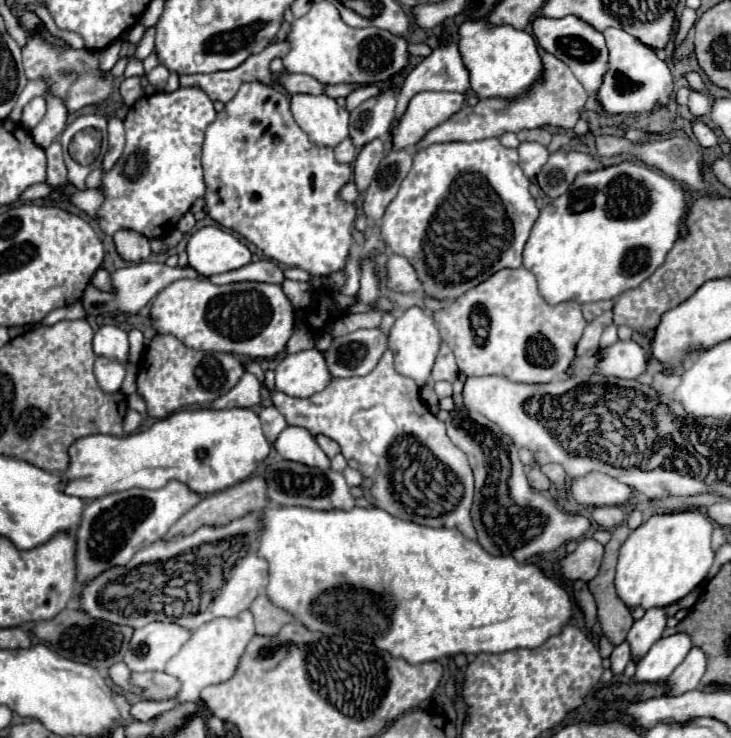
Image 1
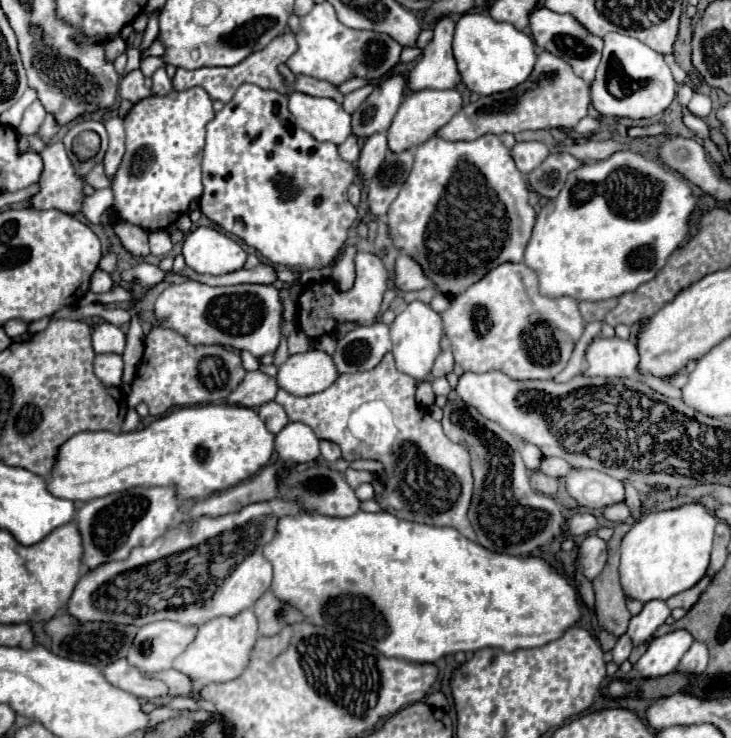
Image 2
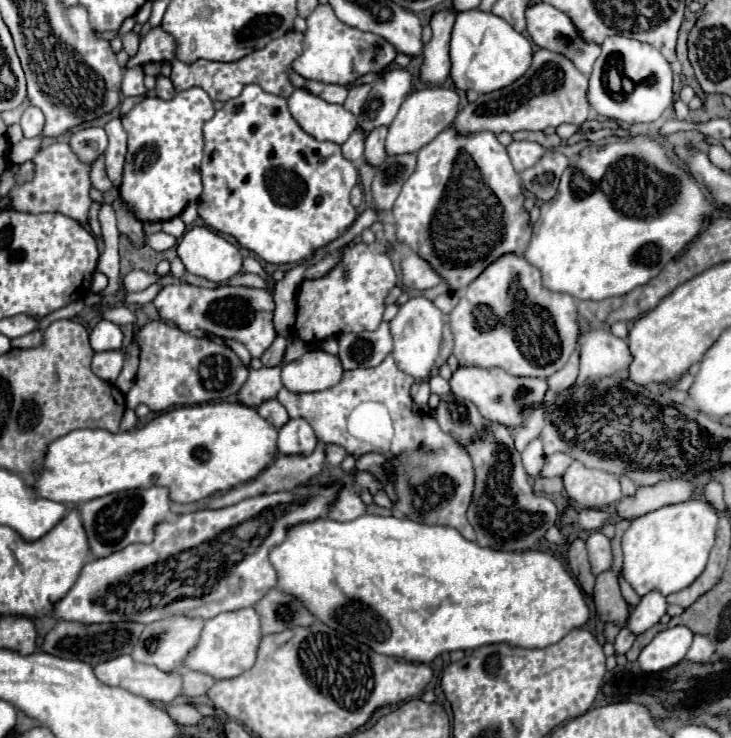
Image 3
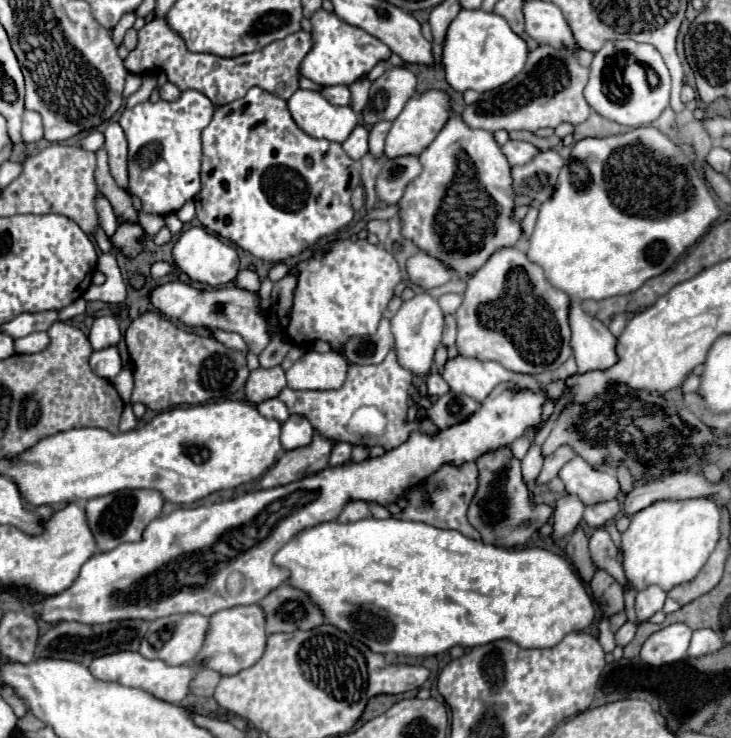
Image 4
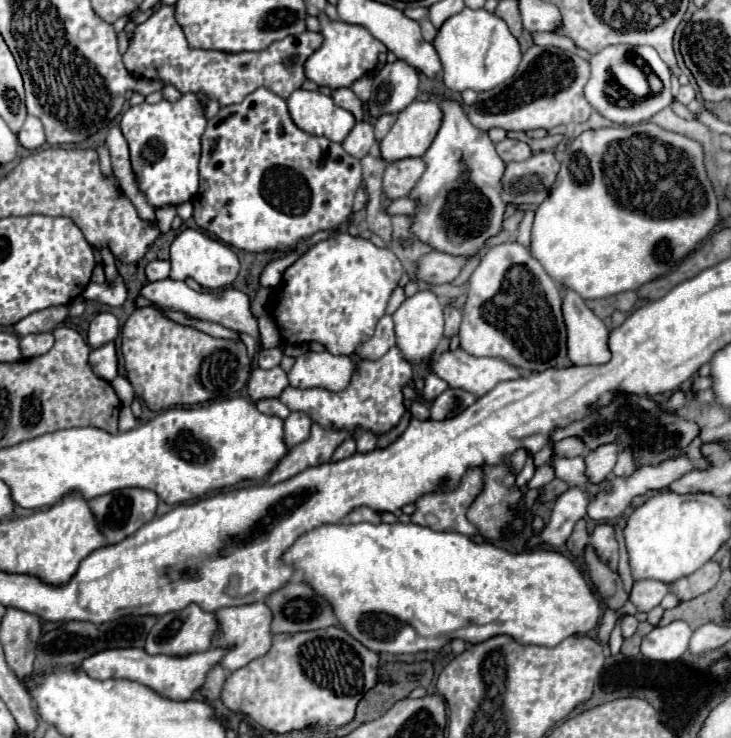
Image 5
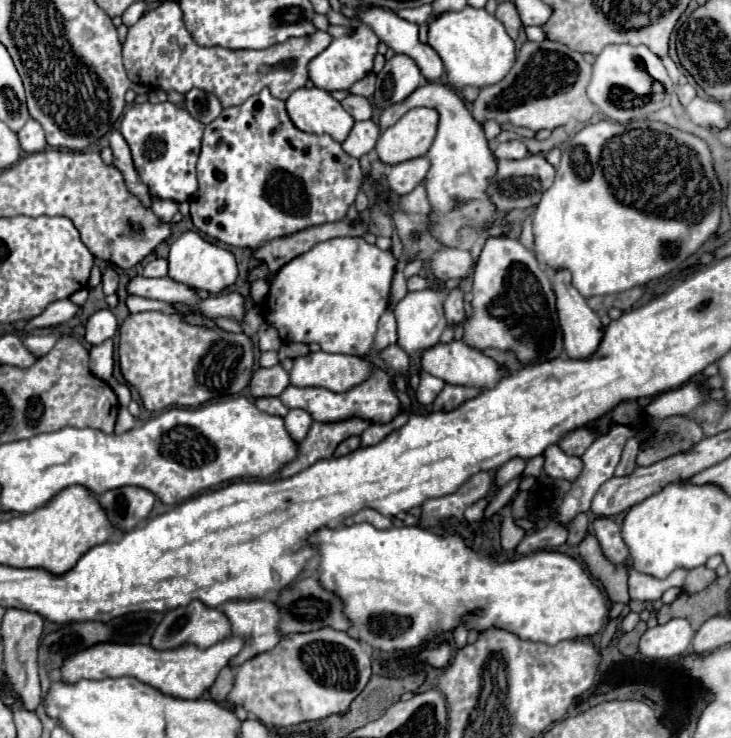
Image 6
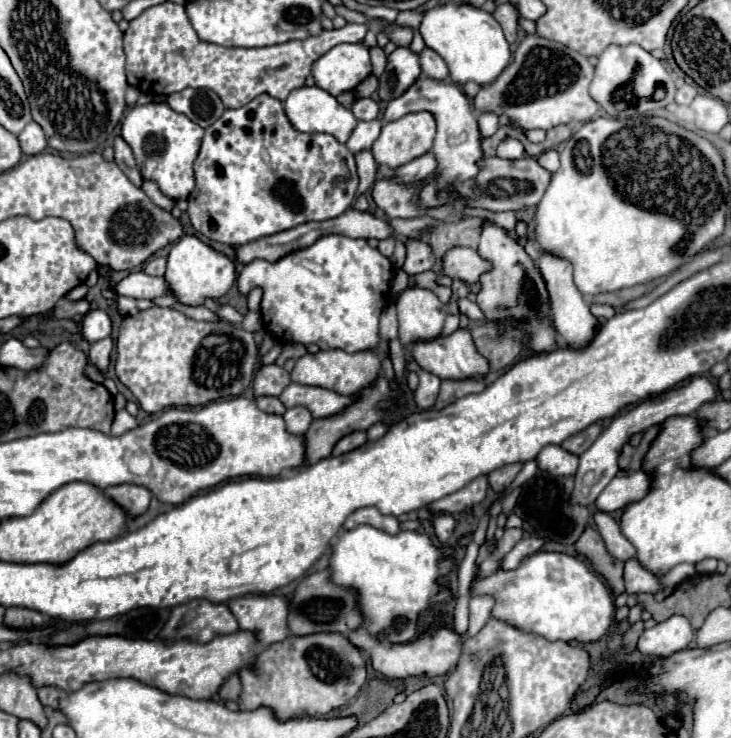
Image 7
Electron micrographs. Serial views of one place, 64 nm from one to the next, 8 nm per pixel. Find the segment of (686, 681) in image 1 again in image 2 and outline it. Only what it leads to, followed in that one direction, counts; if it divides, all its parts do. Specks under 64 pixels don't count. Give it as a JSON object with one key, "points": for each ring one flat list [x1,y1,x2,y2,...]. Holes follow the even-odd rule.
{"points":[[694,640,694,644,690,646,690,650,684,654,684,658,678,664,680,672,694,672,694,674,702,674,706,670,708,664,708,646,704,642]]}

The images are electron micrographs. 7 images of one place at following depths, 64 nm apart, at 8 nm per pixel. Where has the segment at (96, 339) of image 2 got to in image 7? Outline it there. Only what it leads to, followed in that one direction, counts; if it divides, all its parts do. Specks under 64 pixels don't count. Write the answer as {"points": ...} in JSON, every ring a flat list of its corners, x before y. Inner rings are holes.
{"points":[[92,310,82,318,82,336,88,342,102,340,102,338,110,336,110,332,112,332,112,322,110,322,108,312]]}

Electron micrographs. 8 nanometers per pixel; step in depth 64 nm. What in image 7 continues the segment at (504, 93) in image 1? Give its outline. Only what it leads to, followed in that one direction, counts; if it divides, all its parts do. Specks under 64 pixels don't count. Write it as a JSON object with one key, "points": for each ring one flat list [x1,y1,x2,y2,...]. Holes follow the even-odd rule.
{"points":[[438,4,424,12,420,34,428,48,438,52,450,68,450,78,456,84,476,82,490,84,510,62,510,46,502,34,500,24,492,14,470,4]]}

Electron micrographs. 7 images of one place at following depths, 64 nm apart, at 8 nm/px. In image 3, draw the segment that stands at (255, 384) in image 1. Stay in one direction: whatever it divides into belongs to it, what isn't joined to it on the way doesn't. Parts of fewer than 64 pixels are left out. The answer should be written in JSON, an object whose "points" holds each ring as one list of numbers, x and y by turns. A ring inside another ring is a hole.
{"points":[[272,366,272,368,260,368,260,370,250,370,248,380,244,382,244,386,238,392,238,400,246,406,260,406,264,400,272,400,276,398,278,390,282,388,282,378,280,378,280,368]]}

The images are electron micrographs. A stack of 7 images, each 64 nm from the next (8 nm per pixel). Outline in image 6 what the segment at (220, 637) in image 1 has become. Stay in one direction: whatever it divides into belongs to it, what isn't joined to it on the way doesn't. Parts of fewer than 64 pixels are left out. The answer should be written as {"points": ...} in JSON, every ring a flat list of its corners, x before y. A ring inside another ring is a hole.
{"points":[[256,598,256,600,230,600,220,606,222,612,230,618,232,634,242,636,246,640,244,652,240,652,232,666,238,666,250,660,254,654,268,652,274,648,282,634,278,630,280,612,276,612,276,604]]}

